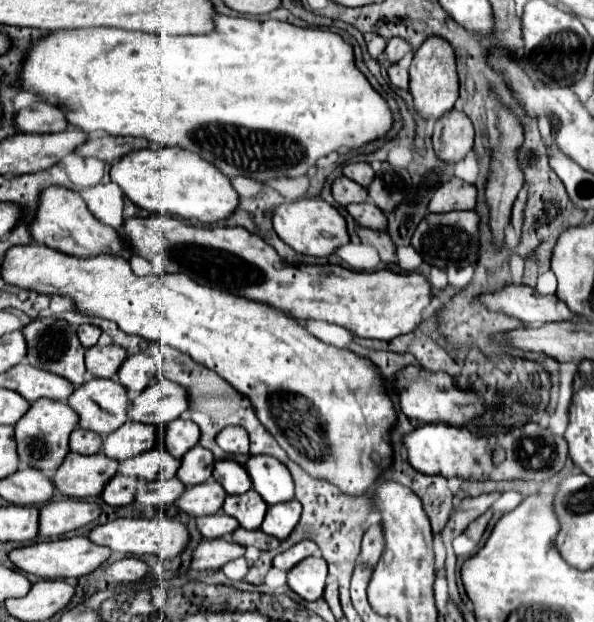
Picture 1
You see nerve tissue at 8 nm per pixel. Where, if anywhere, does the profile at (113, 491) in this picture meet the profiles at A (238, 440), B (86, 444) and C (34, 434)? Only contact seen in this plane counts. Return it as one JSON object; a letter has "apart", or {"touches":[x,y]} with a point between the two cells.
{"A":"apart","B":"apart","C":"apart"}

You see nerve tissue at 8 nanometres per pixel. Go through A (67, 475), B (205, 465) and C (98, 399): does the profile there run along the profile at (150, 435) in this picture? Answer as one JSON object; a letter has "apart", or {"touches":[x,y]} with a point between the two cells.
{"A":{"touches":[109,457]},"B":"apart","C":{"touches":[115,429]}}

